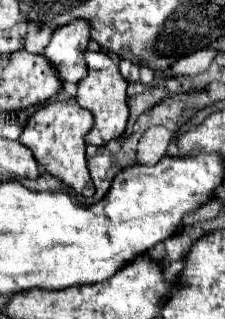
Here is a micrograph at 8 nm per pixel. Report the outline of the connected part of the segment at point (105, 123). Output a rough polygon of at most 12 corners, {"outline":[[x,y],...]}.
{"outline":[[85,52],[77,102],[93,114],[87,144],[125,134],[127,82],[105,52]]}

